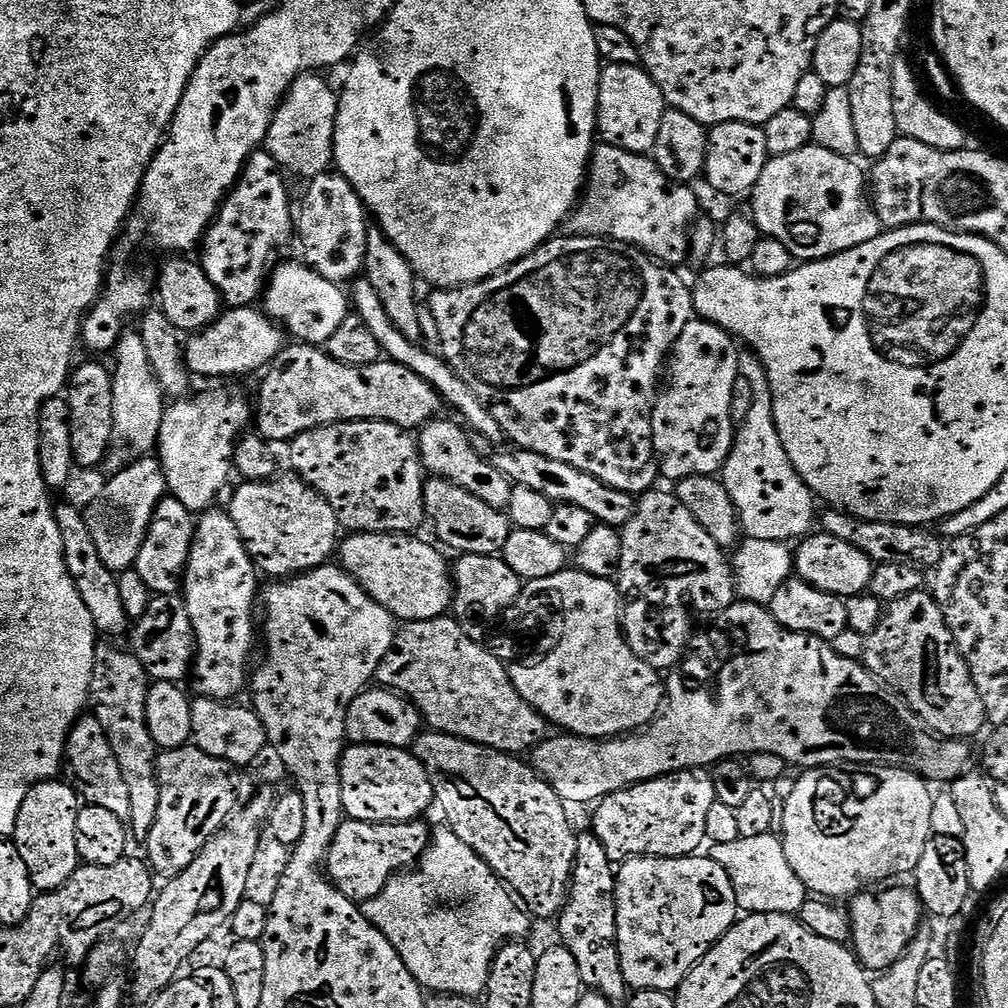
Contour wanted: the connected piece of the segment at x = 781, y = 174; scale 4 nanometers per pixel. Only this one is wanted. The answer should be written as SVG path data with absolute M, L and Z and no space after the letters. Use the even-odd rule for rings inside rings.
M819 146L794 150L794 154L772 156L762 170L762 178L758 178L750 193L750 215L761 233L769 240L782 242L792 257L800 262L825 260L827 256L857 248L859 244L870 242L880 235L882 225L866 191L866 176L860 173L856 162Z

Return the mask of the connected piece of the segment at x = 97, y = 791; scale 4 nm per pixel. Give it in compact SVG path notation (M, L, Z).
M93 714L81 715L68 735L68 744L64 748L66 772L69 772L70 783L76 789L85 805L102 806L118 814L118 818L128 822L130 818L130 793L126 790L126 781L122 779L122 770L118 770L118 758L110 748L110 738L102 728L102 722Z

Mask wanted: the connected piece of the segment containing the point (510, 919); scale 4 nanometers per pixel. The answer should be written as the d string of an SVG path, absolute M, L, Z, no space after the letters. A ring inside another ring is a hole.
M443 826L431 833L431 841L411 870L401 871L388 881L372 900L362 904L362 911L375 928L398 950L406 970L414 974L420 987L432 994L476 996L488 987L492 963L497 952L509 942L519 941L528 932L530 916L511 888L497 876L451 827Z

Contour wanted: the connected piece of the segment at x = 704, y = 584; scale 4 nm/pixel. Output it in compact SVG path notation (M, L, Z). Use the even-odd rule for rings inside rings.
M653 490L643 493L636 512L622 529L622 558L618 569L618 583L627 603L622 608L622 623L627 647L636 651L647 664L657 670L675 669L680 663L681 640L694 628L688 625L692 611L719 614L738 600L737 581L729 557L724 557L713 533L707 532L690 511L671 491Z

